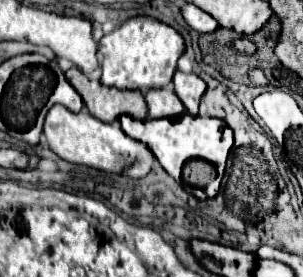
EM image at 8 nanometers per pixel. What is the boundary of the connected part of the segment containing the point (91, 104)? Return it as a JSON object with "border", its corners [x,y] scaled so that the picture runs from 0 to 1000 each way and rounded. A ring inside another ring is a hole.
{"border":[[[257,242],[218,249],[218,285],[264,336],[290,401],[343,437],[370,444],[396,415],[429,415],[442,430],[482,430],[482,365],[462,329],[403,329],[376,314],[343,314],[323,292],[297,292]]]}

